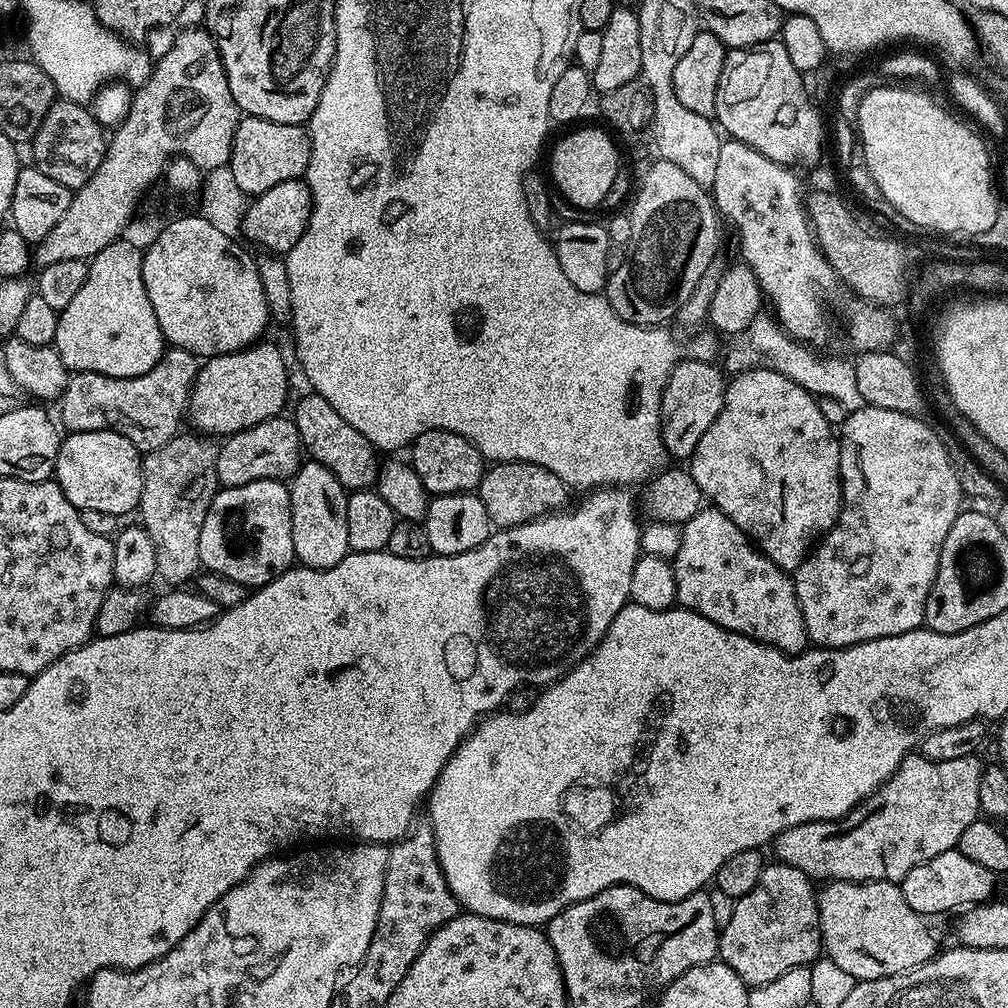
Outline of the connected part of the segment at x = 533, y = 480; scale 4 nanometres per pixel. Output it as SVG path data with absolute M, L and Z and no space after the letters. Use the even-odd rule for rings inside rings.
M501 460L485 467L478 494L493 525L501 529L513 528L535 517L549 515L553 510L563 509L569 503L570 489L562 482L562 478L558 478L558 474L550 474L550 470L542 466L521 460Z

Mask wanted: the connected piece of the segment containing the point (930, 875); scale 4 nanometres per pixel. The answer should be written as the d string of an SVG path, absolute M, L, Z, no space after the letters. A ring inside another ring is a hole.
M959 850L943 852L938 858L930 858L930 862L922 862L922 866L914 866L910 874L899 883L906 902L910 902L910 910L920 913L925 918L933 918L939 912L948 912L951 908L963 909L991 901L996 888L997 873L986 870L986 866L978 866L978 862L970 862L966 854Z

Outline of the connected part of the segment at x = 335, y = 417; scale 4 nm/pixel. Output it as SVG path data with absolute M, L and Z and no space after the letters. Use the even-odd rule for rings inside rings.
M315 394L307 395L297 402L296 413L294 413L303 451L311 459L317 460L322 466L326 466L326 470L330 470L334 474L334 478L338 478L338 482L346 490L371 489L375 485L378 471L377 449L372 447L372 443L361 432L354 430L354 426L347 423L346 418L342 418L342 414L338 414L338 410L334 410L334 406L330 406L330 402L326 402L326 398Z

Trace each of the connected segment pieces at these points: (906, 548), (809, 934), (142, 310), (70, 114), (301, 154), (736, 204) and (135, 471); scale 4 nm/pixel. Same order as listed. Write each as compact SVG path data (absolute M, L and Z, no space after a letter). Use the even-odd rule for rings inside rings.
M865 404L856 408L843 417L844 425L838 428L840 441L840 494L842 503L840 516L835 526L820 537L818 543L796 567L794 579L796 593L802 610L802 618L806 622L808 639L817 648L849 648L862 642L870 642L874 638L886 638L894 634L906 634L924 624L924 607L926 598L932 589L932 583L938 570L942 542L946 542L946 534L950 534L950 526L959 518L962 505L962 493L958 474L950 458L947 456L947 443L940 441L940 436L919 415L899 413L898 410L880 409L878 406Z
M779 862L765 863L762 878L758 878L758 886L750 890L750 894L741 896L734 906L734 914L730 914L730 922L719 929L720 947L719 959L730 970L742 978L749 988L757 988L766 982L774 982L774 978L782 978L786 970L806 968L816 963L822 956L822 941L820 939L820 915L818 914L817 889L813 881L802 870L789 864Z
M128 238L115 240L106 250L92 257L88 264L86 282L82 290L72 299L70 306L62 309L58 318L58 334L54 341L57 354L68 367L69 373L93 372L106 374L110 378L138 378L154 366L165 354L166 341L154 318L154 306L150 306L150 294L146 294L146 282L142 282L143 251L128 241Z
M60 98L50 106L42 126L38 126L38 134L30 142L31 148L31 163L35 168L46 174L46 178L54 178L54 182L62 182L62 186L75 190L86 186L86 182L94 178L94 170L102 166L106 132L85 105Z
M244 116L236 127L232 143L232 157L228 167L234 172L239 189L248 198L261 196L278 182L301 179L308 171L312 137L299 124L279 124L257 116Z
M728 138L721 143L720 149L718 150L718 167L714 174L714 182L710 187L710 195L715 203L717 213L719 213L727 223L729 220L729 222L736 227L736 236L740 239L739 259L756 275L757 281L763 292L763 299L770 305L777 323L781 325L791 339L799 340L800 343L805 346L817 346L816 344L822 343L828 336L828 295L830 295L835 288L838 288L838 281L836 279L835 270L830 266L830 262L826 262L822 250L816 244L816 233L812 231L812 224L808 221L806 187L804 188L803 182L792 172L795 171L793 171L789 165L779 164L770 158L766 158L762 154L758 154L758 150L746 146L741 140Z
M86 430L68 432L61 439L54 479L62 494L81 512L98 510L124 518L127 512L139 509L143 473L142 454L130 438L110 430Z

